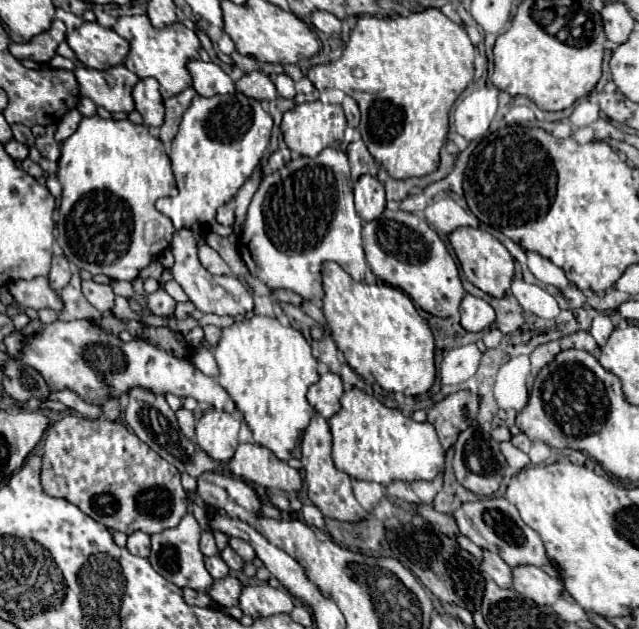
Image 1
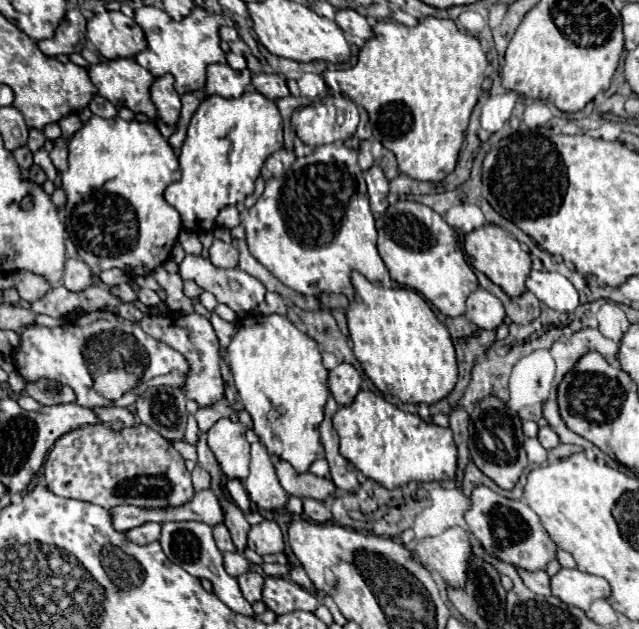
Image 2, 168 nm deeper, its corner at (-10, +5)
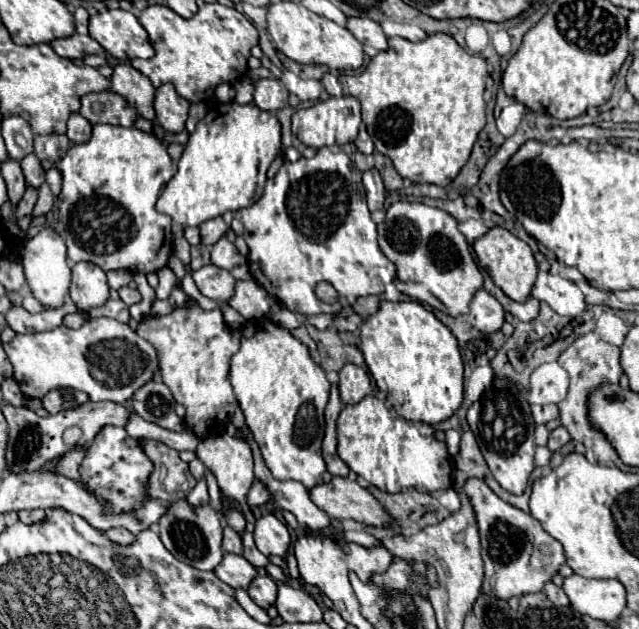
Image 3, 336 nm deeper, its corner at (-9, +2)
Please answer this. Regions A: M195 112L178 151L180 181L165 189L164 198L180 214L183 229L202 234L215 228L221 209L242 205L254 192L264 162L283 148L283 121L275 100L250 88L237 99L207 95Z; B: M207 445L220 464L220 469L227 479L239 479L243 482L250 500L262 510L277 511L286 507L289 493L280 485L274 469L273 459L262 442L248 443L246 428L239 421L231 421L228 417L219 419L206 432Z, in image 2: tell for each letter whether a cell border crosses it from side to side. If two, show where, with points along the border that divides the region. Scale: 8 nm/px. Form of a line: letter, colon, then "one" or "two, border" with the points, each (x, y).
A: one
B: two, border (251, 445), (248, 473), (244, 482)

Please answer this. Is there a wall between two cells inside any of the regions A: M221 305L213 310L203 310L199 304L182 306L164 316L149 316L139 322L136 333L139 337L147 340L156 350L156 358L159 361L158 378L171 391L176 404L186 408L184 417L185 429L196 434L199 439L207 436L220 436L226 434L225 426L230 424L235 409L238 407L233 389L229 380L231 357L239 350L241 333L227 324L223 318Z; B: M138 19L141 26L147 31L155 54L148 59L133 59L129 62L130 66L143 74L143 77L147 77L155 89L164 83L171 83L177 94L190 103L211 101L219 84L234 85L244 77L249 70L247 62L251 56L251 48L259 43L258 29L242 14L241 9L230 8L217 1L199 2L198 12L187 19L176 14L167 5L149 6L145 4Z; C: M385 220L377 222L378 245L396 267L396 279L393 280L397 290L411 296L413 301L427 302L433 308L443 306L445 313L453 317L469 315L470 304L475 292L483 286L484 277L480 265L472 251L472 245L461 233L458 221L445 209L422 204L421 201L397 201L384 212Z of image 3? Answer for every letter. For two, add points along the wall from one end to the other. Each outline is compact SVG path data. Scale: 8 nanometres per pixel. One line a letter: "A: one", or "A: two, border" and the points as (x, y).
A: one
B: one
C: one

